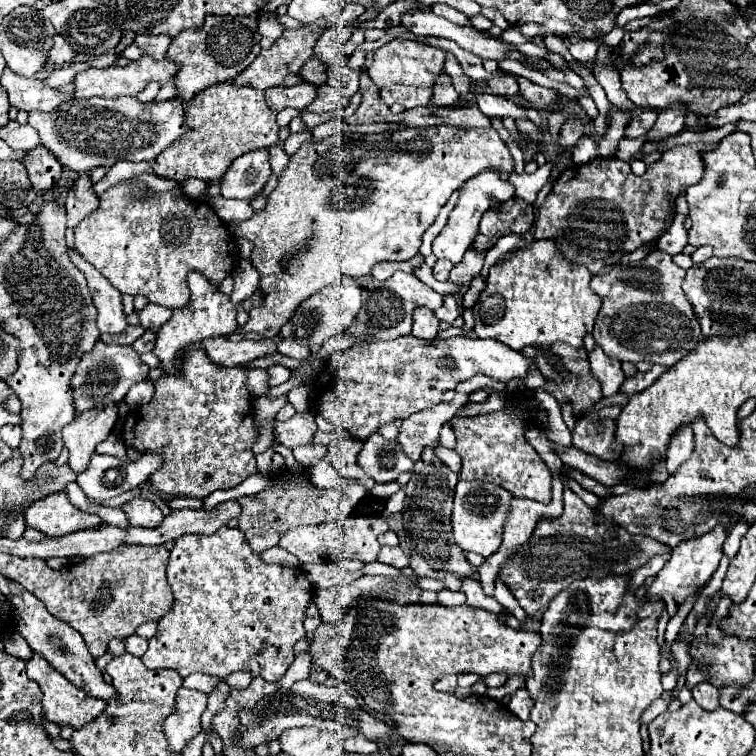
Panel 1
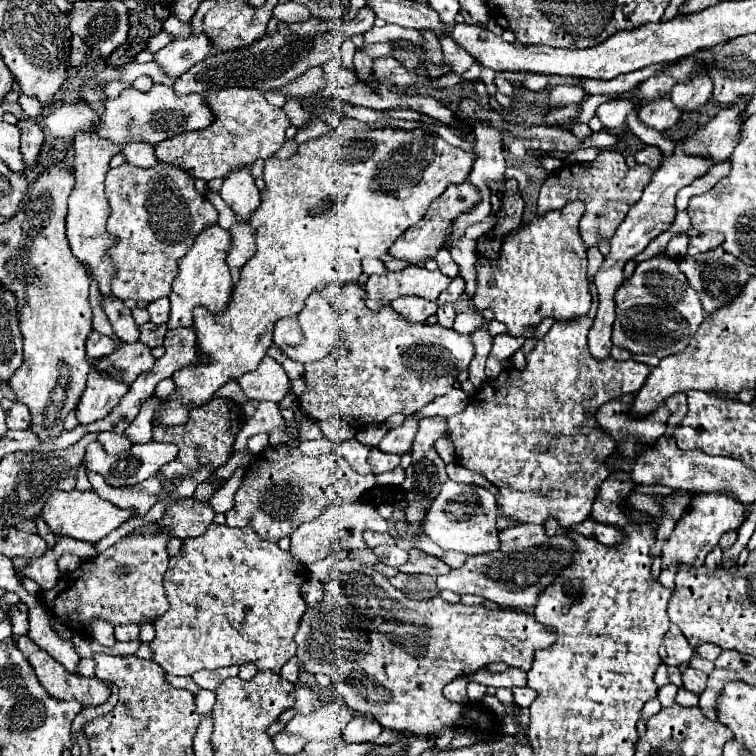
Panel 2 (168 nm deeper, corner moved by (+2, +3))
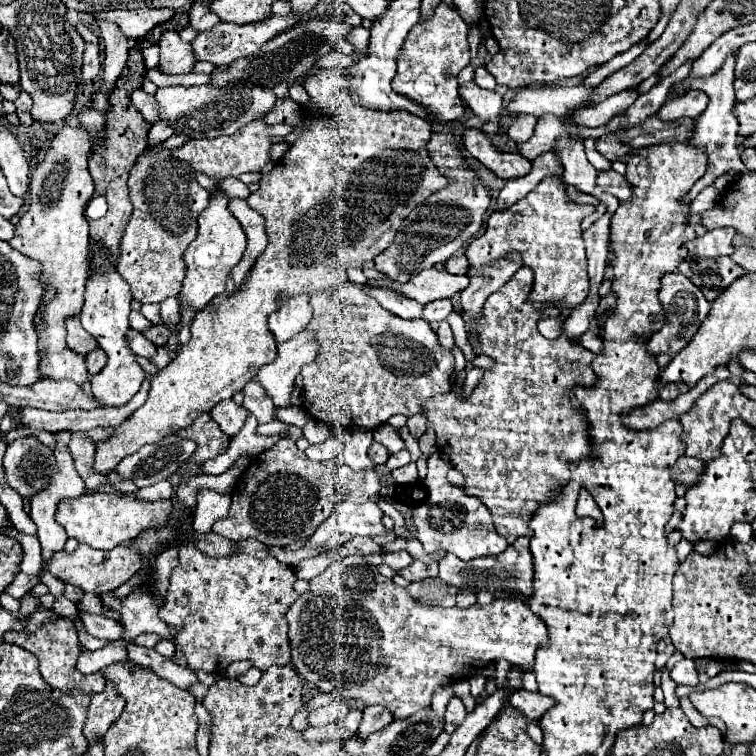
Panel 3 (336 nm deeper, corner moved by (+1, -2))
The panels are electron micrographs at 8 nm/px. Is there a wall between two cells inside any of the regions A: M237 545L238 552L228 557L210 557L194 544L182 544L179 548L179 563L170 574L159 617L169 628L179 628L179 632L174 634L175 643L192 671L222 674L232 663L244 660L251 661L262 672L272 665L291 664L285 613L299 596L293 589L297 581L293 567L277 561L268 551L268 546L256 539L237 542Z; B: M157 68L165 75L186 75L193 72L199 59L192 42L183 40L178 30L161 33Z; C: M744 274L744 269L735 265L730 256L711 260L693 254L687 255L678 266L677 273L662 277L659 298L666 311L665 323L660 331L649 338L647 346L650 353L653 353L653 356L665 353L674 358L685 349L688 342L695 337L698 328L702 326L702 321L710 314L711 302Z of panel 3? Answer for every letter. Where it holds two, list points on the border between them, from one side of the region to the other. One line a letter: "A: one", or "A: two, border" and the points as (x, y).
A: one
B: one
C: two, border (678, 272), (683, 274), (711, 301)

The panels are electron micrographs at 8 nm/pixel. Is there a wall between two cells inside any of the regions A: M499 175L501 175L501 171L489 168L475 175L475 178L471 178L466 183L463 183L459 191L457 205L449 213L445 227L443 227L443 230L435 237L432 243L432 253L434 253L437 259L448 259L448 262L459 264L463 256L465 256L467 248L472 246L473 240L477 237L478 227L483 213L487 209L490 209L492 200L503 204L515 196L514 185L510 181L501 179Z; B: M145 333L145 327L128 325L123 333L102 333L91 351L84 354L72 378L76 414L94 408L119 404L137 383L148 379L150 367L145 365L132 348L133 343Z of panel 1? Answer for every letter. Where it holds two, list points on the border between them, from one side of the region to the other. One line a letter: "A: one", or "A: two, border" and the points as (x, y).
A: one
B: two, border (98, 340), (105, 343), (131, 346)

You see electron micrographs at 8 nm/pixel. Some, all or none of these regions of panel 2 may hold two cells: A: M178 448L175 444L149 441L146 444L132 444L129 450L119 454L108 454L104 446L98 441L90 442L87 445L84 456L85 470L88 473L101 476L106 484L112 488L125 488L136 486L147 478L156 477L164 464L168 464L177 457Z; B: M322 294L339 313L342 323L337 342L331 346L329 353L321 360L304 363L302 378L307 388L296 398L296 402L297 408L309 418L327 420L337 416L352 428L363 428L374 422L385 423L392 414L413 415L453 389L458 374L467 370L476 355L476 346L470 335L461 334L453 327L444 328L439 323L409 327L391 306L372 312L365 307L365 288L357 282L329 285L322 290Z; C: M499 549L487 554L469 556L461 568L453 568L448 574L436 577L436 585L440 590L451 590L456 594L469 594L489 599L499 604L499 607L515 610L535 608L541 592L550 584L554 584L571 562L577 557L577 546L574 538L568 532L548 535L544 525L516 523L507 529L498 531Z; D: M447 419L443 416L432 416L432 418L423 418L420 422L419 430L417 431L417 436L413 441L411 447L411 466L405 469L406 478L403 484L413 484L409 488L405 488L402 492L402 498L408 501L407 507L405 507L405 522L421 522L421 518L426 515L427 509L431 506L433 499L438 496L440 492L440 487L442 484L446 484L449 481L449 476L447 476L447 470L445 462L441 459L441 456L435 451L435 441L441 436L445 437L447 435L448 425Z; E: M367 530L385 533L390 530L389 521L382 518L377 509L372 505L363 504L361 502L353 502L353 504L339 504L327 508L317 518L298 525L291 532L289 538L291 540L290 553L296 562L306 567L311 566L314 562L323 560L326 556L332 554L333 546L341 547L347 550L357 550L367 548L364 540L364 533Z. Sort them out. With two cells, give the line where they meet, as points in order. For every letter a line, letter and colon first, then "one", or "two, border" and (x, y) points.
A: one
B: one
C: one
D: one
E: one

